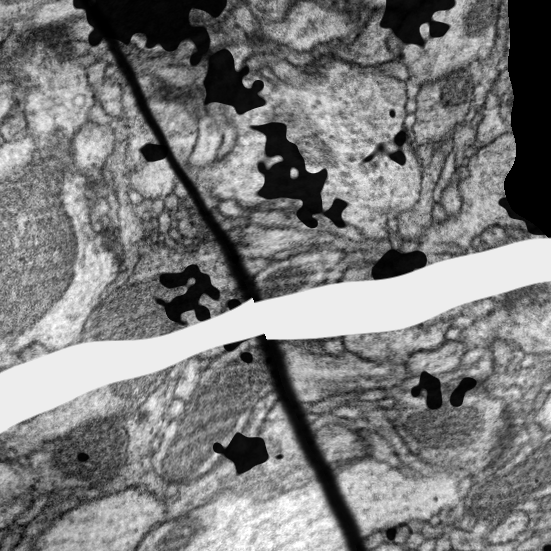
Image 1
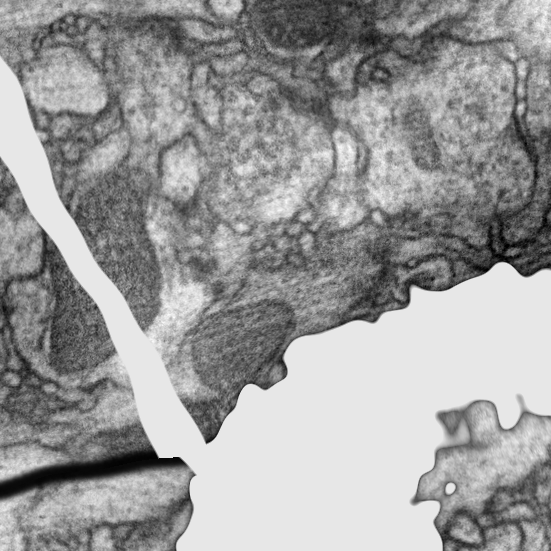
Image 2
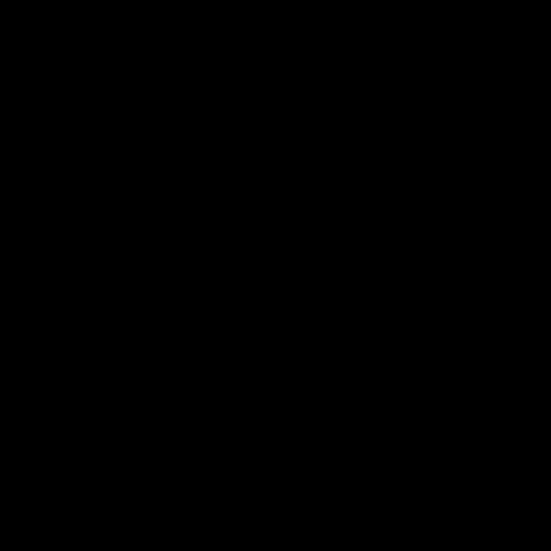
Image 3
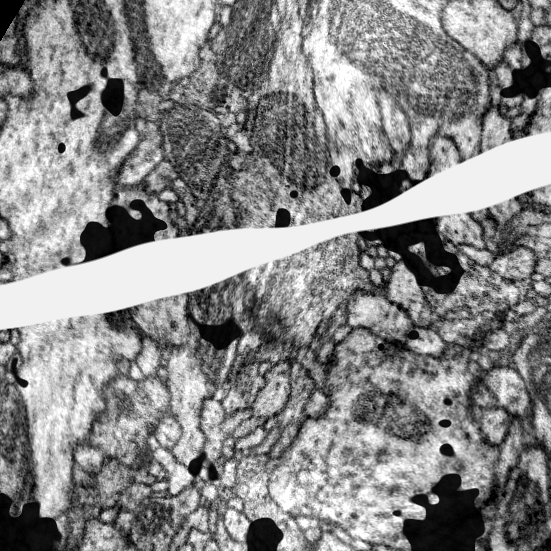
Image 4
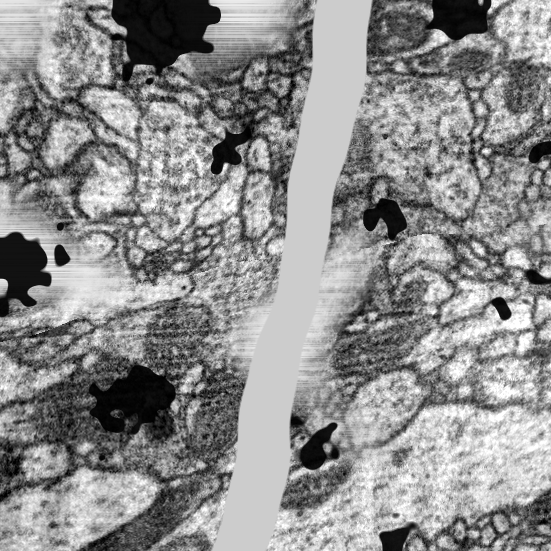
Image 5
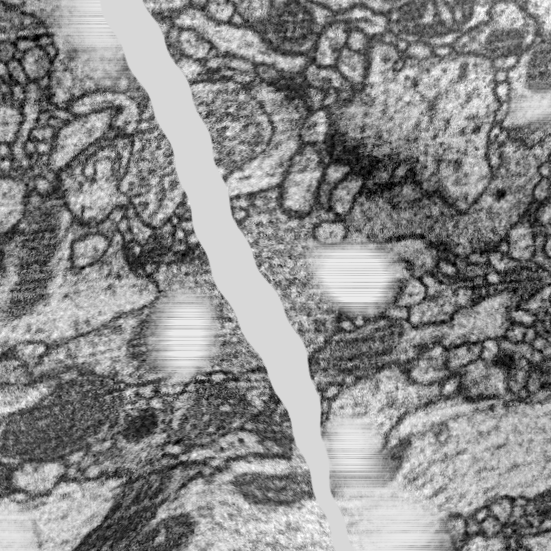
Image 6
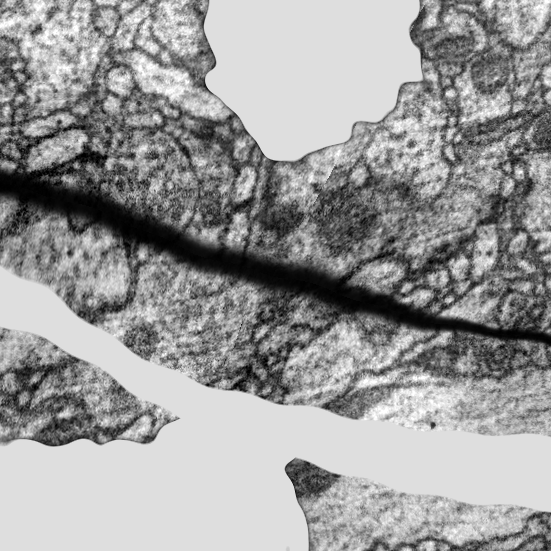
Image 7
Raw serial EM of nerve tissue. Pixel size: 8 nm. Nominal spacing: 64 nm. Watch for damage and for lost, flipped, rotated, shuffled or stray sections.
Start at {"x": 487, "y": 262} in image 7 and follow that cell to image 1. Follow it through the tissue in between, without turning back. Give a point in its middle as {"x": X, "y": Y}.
{"x": 451, "y": 199}

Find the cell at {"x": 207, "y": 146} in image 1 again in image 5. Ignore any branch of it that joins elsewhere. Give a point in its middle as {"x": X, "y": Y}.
{"x": 259, "y": 156}

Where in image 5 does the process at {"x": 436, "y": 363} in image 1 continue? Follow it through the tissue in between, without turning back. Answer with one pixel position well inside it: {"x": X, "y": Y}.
{"x": 501, "y": 346}

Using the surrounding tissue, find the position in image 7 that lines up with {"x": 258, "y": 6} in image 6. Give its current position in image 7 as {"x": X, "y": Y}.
{"x": 184, "y": 43}

